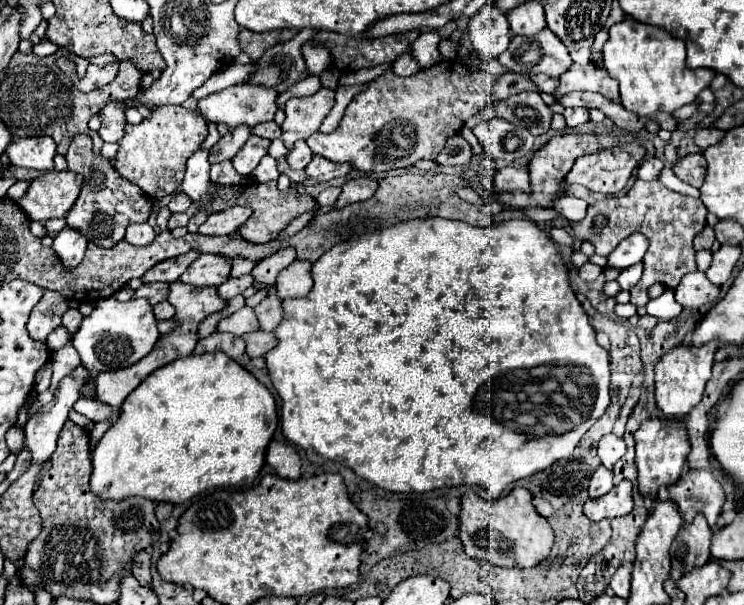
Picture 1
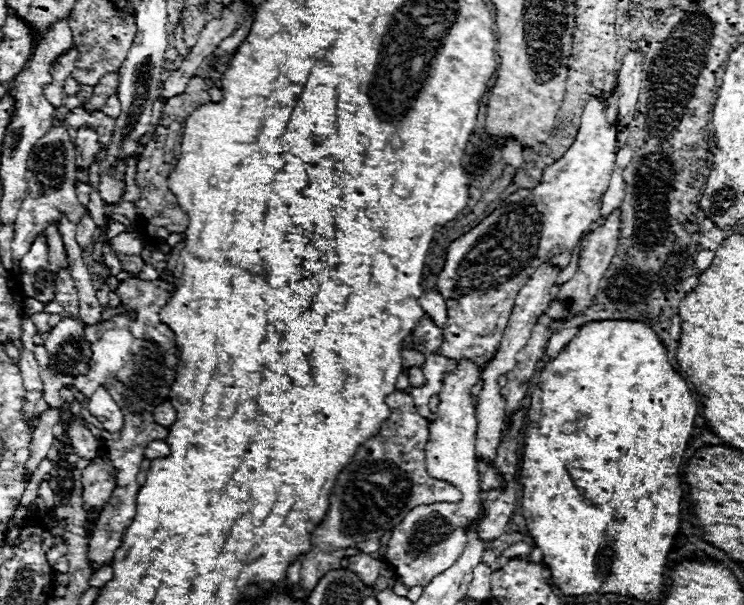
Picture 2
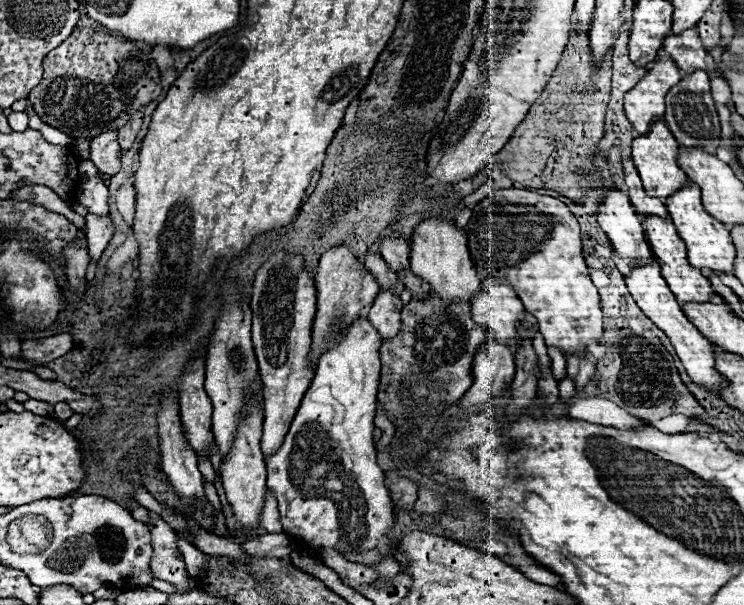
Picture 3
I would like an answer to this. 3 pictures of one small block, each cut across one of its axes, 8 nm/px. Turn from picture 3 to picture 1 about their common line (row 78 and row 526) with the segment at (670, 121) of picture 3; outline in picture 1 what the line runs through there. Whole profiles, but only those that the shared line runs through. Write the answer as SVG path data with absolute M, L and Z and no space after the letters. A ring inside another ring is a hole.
M696 514L696 518L690 524L684 524L670 548L672 568L678 568L682 574L690 572L696 566L704 566L712 560L710 556L710 542L714 532L706 524L706 518L702 514Z

